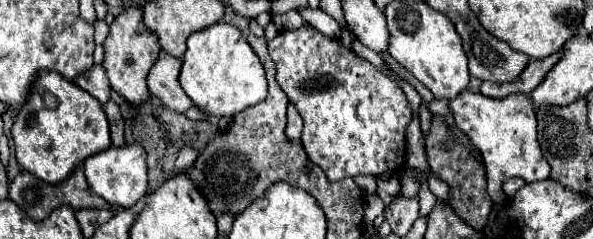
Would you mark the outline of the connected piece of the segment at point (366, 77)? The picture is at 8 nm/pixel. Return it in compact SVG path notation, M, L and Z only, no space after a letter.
M311 24L297 30L281 30L269 42L269 56L277 66L277 82L295 104L303 118L301 144L313 164L317 164L331 182L353 178L359 174L381 176L385 172L399 172L405 168L407 126L411 124L411 108L399 84L391 82L379 68L365 58L359 58L341 44L339 38L321 34Z

